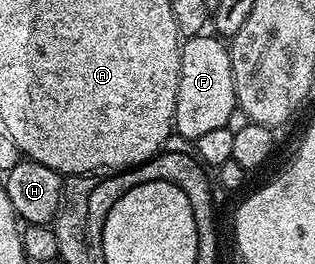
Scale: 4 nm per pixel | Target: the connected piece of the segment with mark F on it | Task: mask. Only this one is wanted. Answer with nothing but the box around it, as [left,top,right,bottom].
[174,36,236,138]

